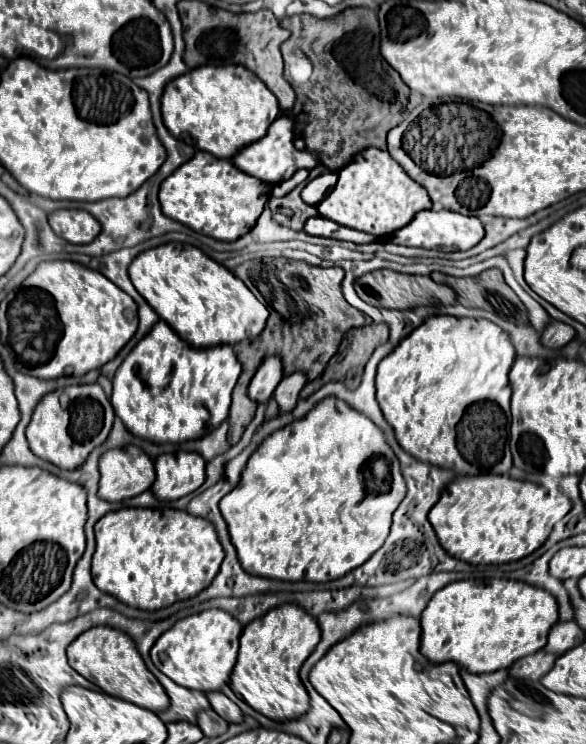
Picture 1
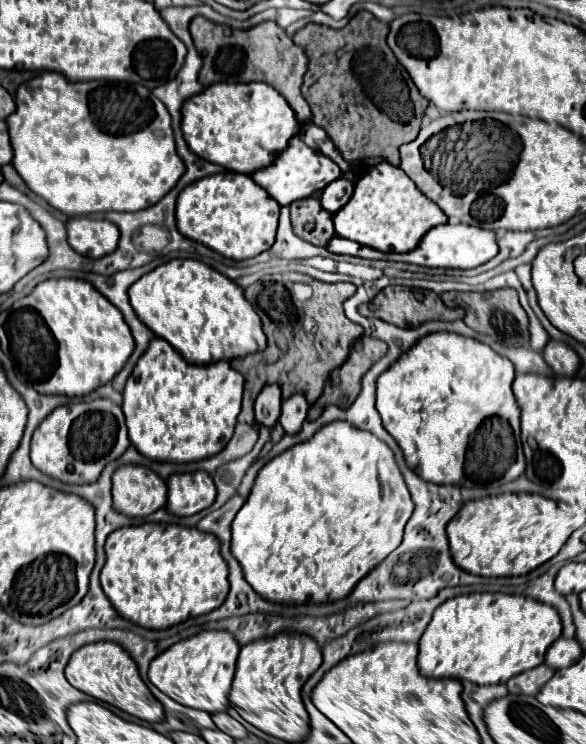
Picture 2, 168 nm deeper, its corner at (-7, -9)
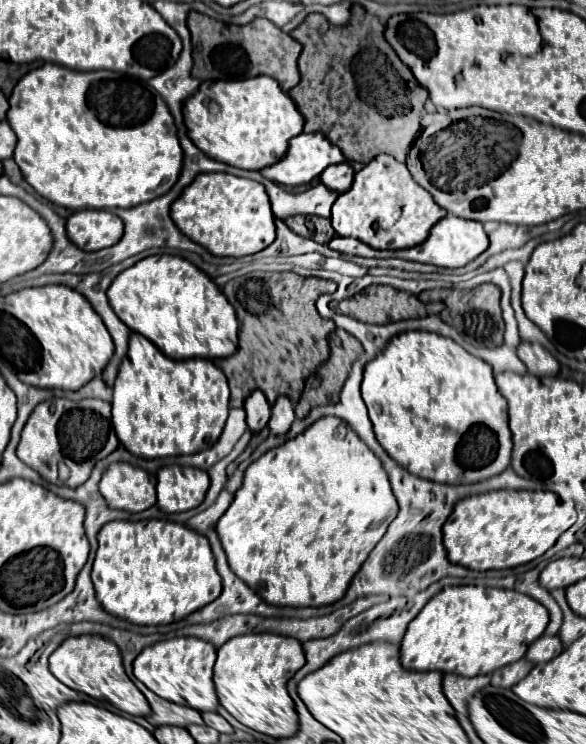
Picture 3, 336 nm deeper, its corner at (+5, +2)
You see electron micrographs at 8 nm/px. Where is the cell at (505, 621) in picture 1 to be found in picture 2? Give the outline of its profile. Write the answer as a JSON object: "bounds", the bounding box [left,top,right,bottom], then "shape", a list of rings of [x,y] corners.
{"bounds":[418,593,562,685],"shape":[[[470,593],[442,603],[426,627],[418,647],[424,677],[458,679],[476,685],[506,683],[510,677],[544,663],[546,649],[562,635],[554,607],[524,595]]]}

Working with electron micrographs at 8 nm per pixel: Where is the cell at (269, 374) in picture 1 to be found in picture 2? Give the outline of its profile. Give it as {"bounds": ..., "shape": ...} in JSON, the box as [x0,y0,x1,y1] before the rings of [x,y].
{"bounds":[254,385,280,429],"shape":[[[268,385],[260,391],[256,403],[254,403],[254,411],[256,411],[256,423],[262,427],[272,429],[278,423],[280,417],[280,387],[276,385]]]}

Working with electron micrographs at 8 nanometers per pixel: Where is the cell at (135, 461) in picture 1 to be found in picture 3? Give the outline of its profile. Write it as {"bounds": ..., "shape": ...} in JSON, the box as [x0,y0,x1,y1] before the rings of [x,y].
{"bounds":[100,462,156,512],"shape":[[[116,462],[104,472],[100,494],[112,508],[142,512],[156,504],[156,476],[134,464]]]}

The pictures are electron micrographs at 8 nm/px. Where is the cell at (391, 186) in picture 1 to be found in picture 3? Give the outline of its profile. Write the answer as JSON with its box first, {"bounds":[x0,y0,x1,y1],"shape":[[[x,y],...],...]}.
{"bounds":[330,154,446,250],"shape":[[[380,154],[356,172],[350,190],[336,198],[330,220],[338,236],[352,236],[372,248],[384,250],[420,244],[428,236],[432,224],[444,216],[446,210],[440,208],[432,196],[412,180],[406,164]]]}

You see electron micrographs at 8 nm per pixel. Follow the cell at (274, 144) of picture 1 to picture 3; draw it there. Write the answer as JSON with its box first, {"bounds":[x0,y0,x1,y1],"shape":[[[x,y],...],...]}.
{"bounds":[260,134,344,186],"shape":[[[298,134],[290,140],[288,152],[274,164],[260,170],[266,180],[284,186],[300,186],[318,178],[324,168],[344,162],[342,152],[322,134]]]}

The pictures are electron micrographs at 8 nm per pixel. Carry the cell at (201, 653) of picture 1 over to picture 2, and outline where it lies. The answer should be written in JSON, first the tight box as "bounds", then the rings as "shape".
{"bounds":[148,631,240,713],"shape":[[[204,631],[190,639],[184,639],[176,645],[172,645],[168,651],[160,653],[148,669],[148,679],[152,685],[156,685],[164,695],[174,699],[180,705],[218,713],[226,711],[230,707],[228,693],[230,683],[234,679],[234,667],[238,659],[240,645],[236,639],[232,639],[226,631]]]}

